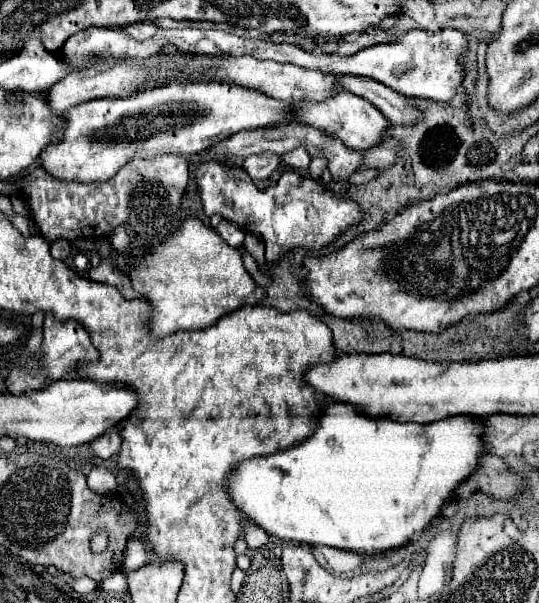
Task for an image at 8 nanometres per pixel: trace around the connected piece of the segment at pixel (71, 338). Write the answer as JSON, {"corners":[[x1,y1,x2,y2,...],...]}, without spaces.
{"corners":[[52,313,44,317,44,355,40,359,40,371,48,381,78,379,76,365,96,357,98,353,82,325,74,321,56,321]]}

